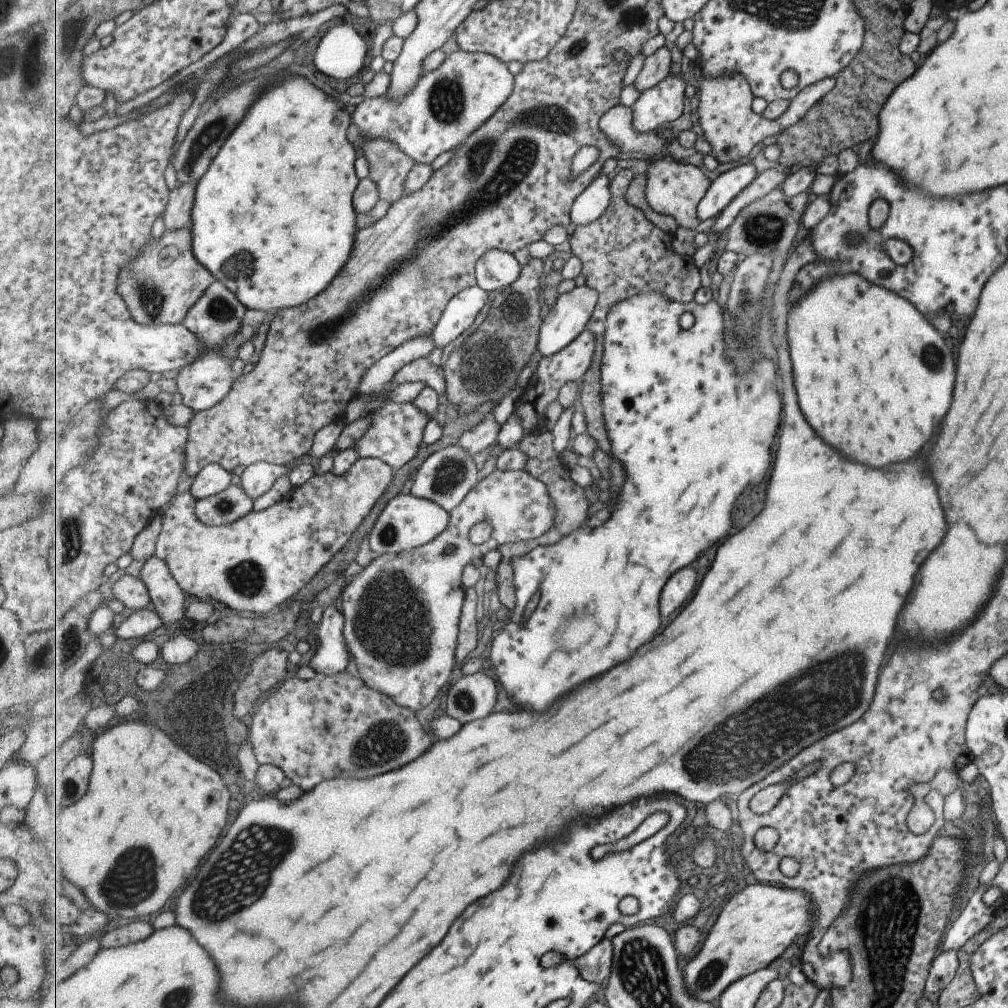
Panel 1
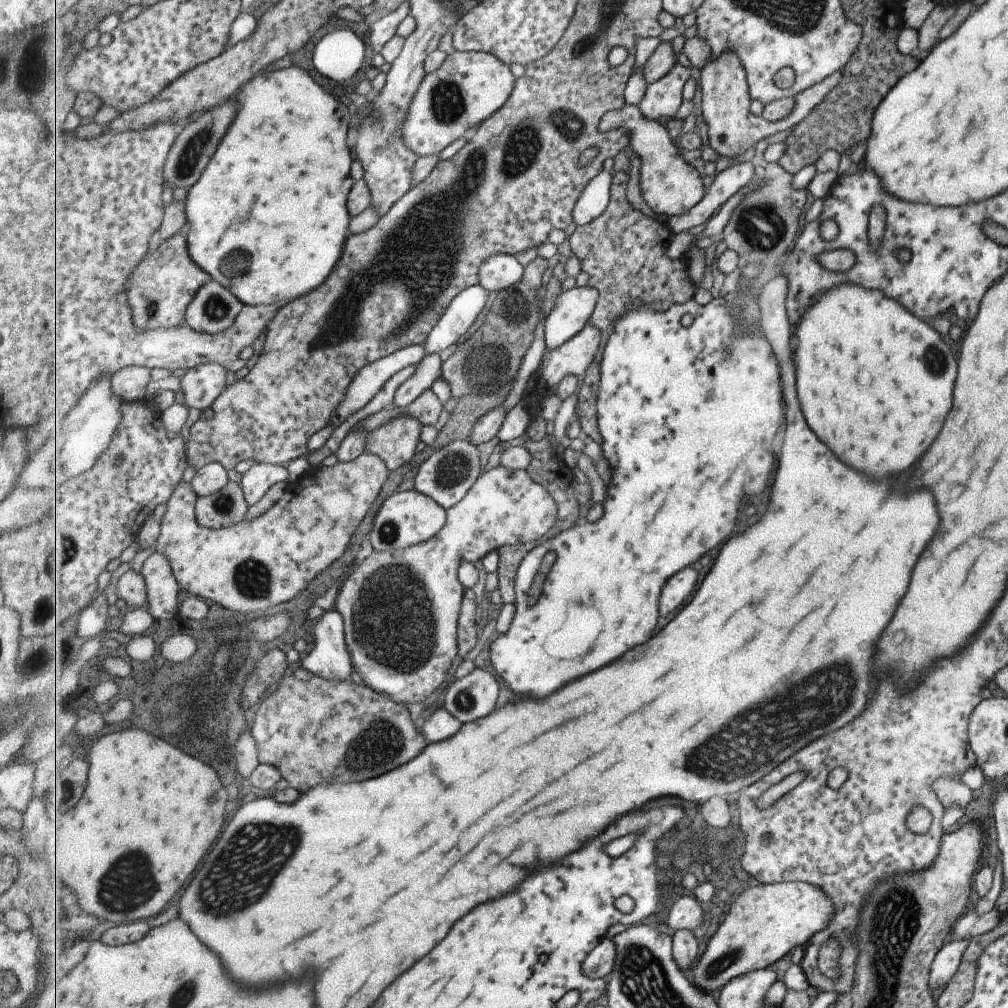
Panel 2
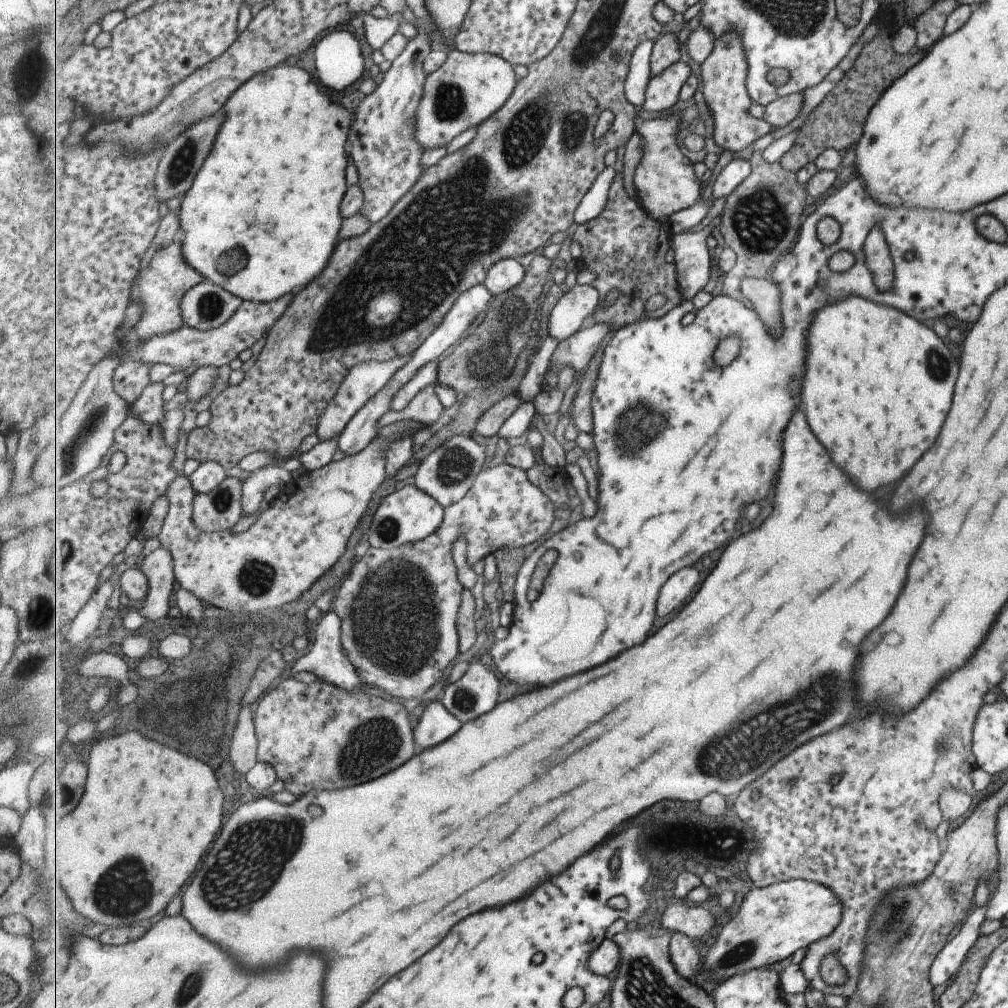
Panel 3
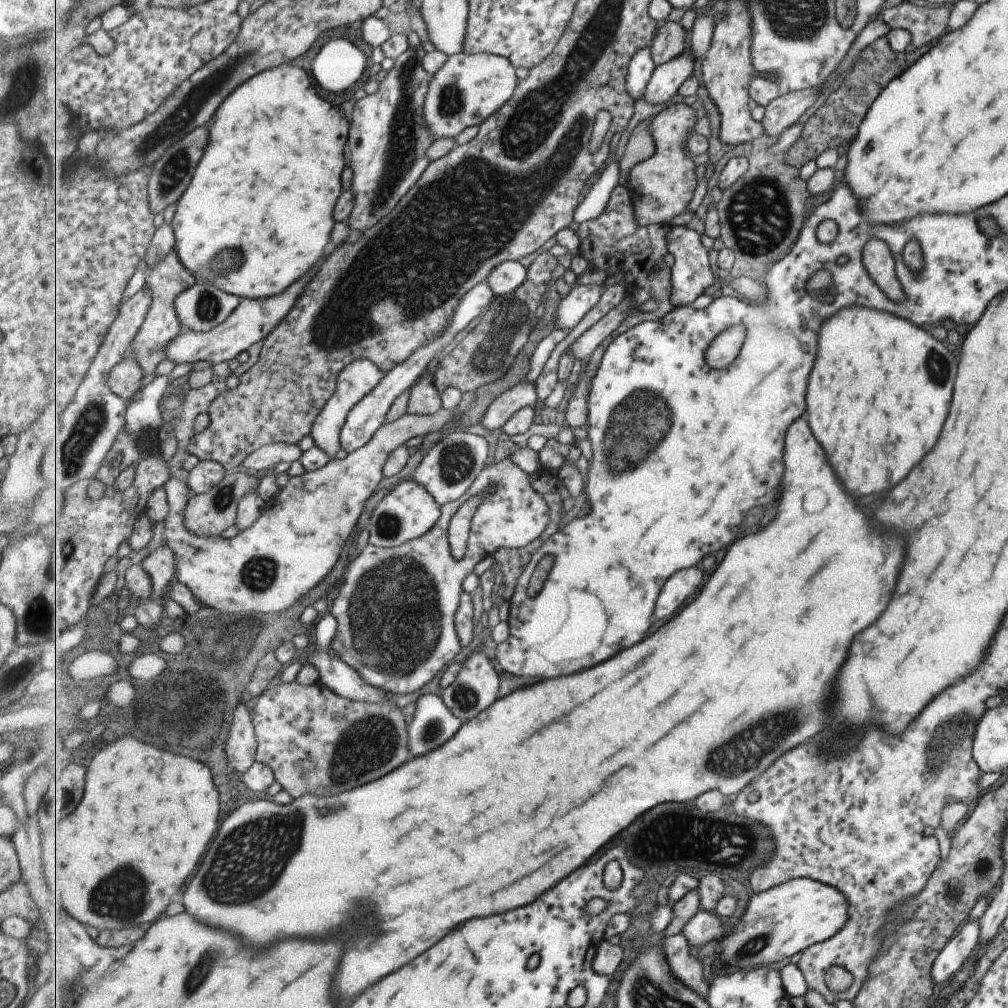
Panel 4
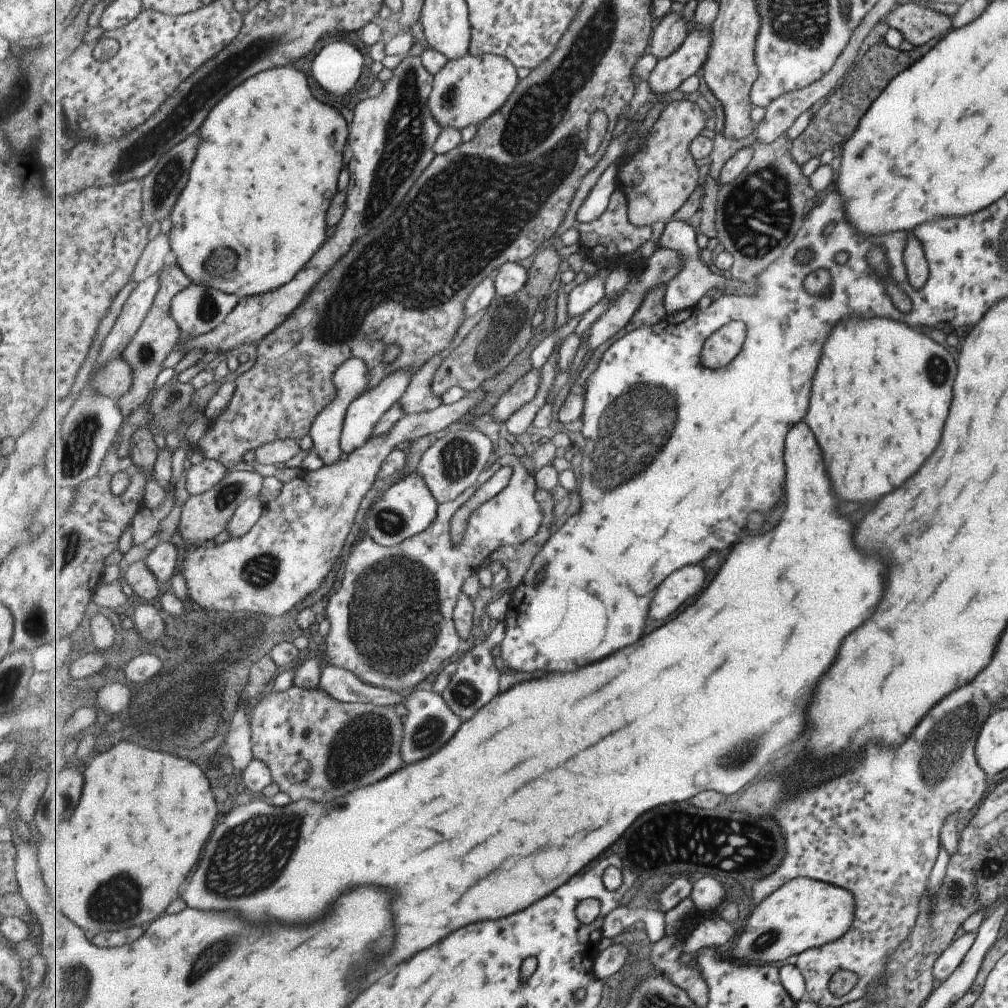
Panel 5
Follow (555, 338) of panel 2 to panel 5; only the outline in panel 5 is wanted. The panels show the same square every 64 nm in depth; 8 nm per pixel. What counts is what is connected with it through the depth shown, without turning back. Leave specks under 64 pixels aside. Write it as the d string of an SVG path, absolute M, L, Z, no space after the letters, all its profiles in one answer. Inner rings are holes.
M599 269L599 274L595 274L570 292L567 302L567 312L570 318L577 318L578 315L585 314L606 295L606 281L612 270Z

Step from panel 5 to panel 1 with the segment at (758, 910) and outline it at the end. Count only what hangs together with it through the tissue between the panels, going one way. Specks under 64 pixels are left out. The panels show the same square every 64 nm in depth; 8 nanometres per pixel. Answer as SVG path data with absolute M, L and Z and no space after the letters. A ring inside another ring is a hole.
M765 883L748 885L722 909L704 947L685 966L685 984L693 998L717 1003L734 982L767 968L801 935L808 938L816 924L817 902L805 890Z

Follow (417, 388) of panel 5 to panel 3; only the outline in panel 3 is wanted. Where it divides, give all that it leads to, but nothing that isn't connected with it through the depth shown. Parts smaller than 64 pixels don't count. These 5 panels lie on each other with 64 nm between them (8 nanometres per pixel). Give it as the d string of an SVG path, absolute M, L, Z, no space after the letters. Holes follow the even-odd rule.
M434 386L425 388L403 411L395 411L390 408L379 420L379 430L402 421L416 421L428 427L433 426L445 410Z

